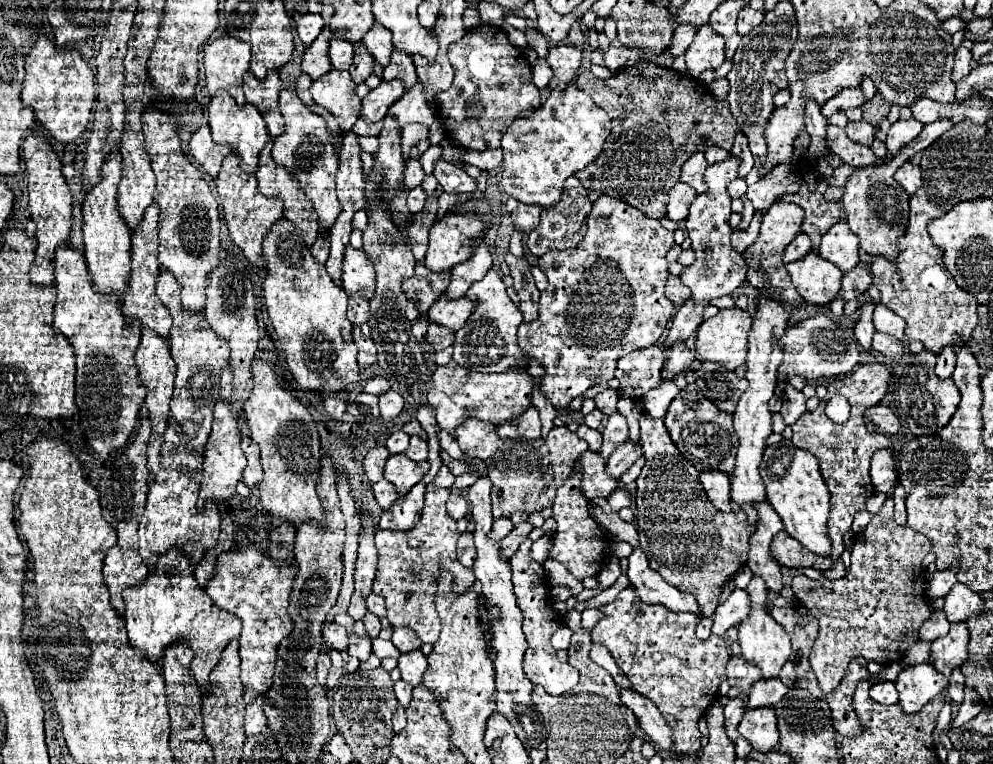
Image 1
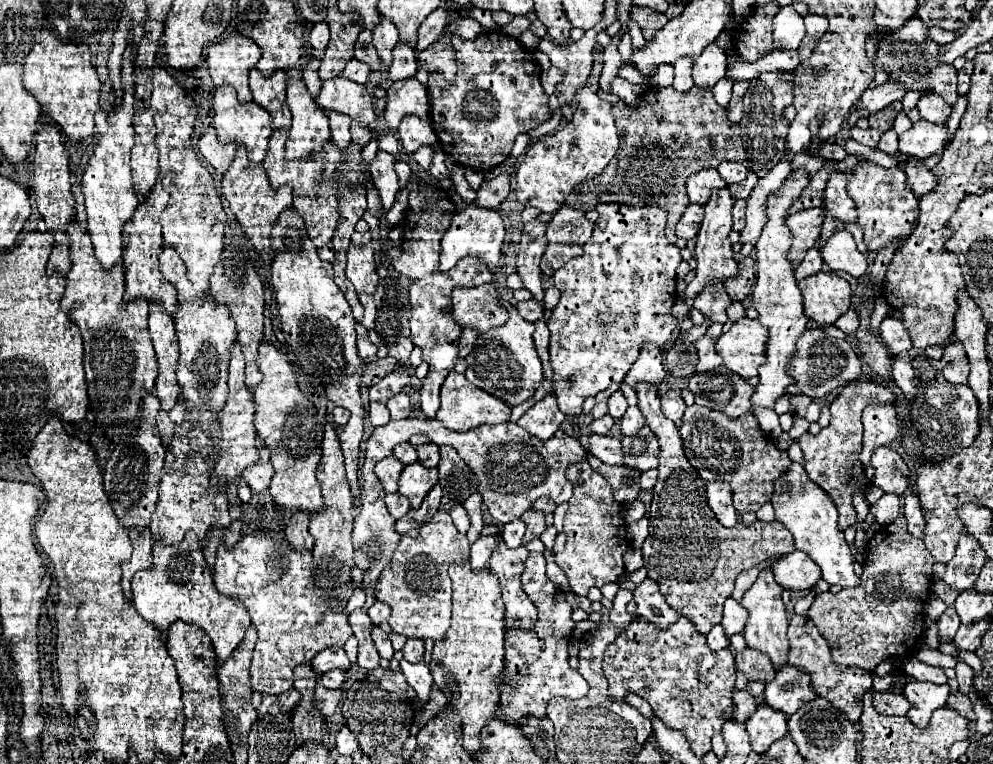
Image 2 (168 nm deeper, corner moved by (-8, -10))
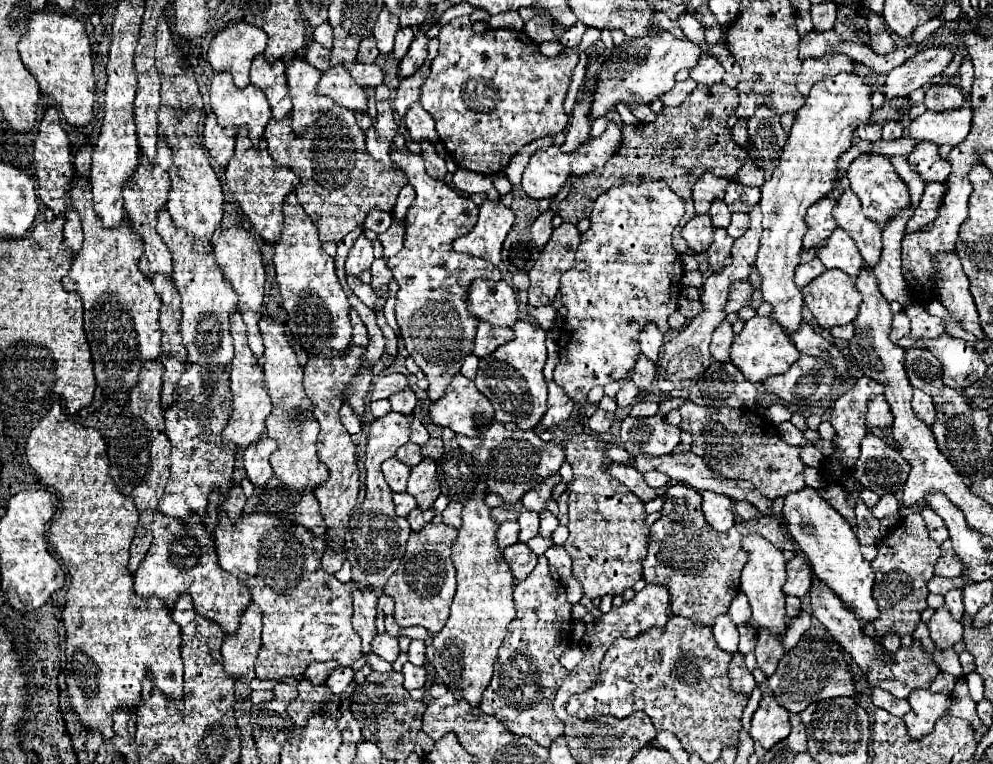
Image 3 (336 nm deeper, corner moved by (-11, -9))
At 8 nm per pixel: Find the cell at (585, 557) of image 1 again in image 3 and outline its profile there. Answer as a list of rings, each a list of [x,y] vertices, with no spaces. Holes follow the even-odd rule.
[[[579,433],[571,437],[565,455],[575,473],[567,485],[569,539],[565,541],[565,549],[573,557],[573,577],[583,585],[589,599],[621,595],[641,579],[641,561],[651,541],[651,529],[645,527],[645,503],[605,471],[613,461],[607,457],[607,443],[597,435]]]

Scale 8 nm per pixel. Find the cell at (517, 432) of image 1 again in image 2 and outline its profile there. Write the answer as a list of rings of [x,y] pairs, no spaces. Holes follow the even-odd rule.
[[[548,394],[520,416],[518,426],[522,426],[538,440],[550,440],[556,434],[562,420],[564,420],[564,414],[558,410],[556,398]]]

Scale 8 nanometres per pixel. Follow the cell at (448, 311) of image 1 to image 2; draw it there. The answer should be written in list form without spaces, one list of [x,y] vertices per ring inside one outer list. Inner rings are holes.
[[[492,284],[456,288],[452,292],[452,316],[462,328],[488,332],[508,320],[508,310],[498,304],[500,292]]]

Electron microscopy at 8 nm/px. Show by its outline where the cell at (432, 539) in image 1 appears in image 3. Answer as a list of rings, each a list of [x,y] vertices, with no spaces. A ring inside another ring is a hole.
[[[427,523],[421,531],[413,531],[407,541],[407,555],[401,569],[389,577],[385,593],[395,599],[395,621],[399,627],[421,625],[429,633],[441,631],[449,617],[449,607],[455,597],[455,567],[451,561],[451,543],[457,529],[445,523]]]

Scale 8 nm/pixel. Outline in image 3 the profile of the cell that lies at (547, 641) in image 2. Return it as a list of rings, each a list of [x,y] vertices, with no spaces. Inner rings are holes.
[[[543,555],[529,577],[515,583],[515,609],[517,617],[511,621],[503,645],[499,647],[495,673],[483,693],[479,709],[501,719],[511,733],[527,735],[541,747],[549,747],[563,735],[563,723],[553,715],[553,699],[569,673],[559,665],[559,657],[571,643],[573,619],[565,587],[551,577]]]

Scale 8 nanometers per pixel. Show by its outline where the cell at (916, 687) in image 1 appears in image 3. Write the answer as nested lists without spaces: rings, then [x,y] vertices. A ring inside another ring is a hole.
[[[917,689],[907,697],[911,711],[903,717],[911,739],[929,735],[941,715],[947,713],[951,699],[943,693],[931,693],[929,689]]]

